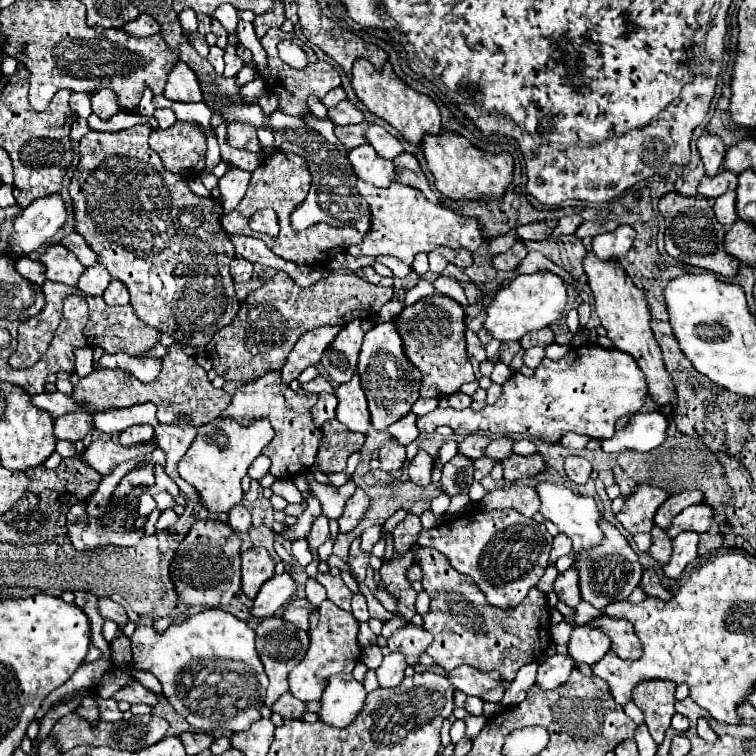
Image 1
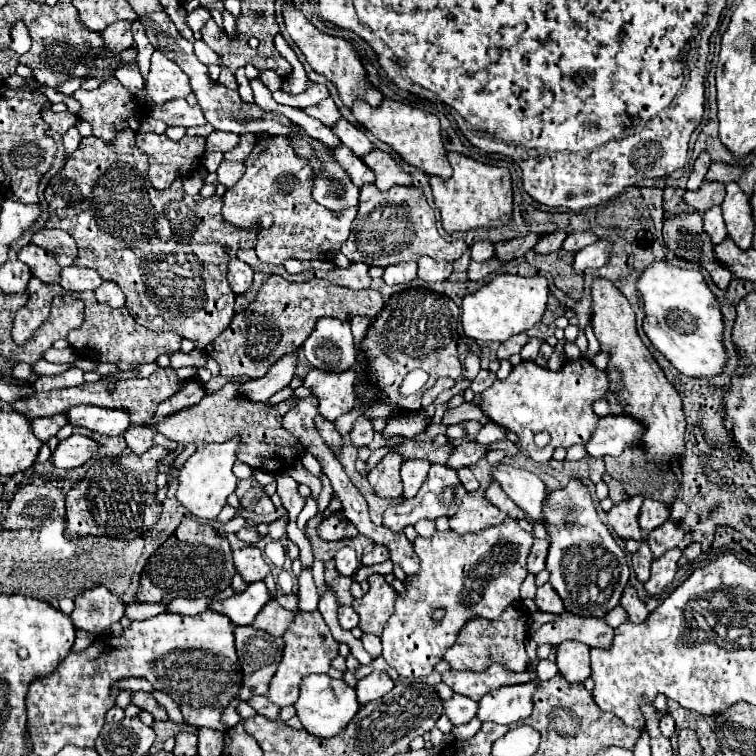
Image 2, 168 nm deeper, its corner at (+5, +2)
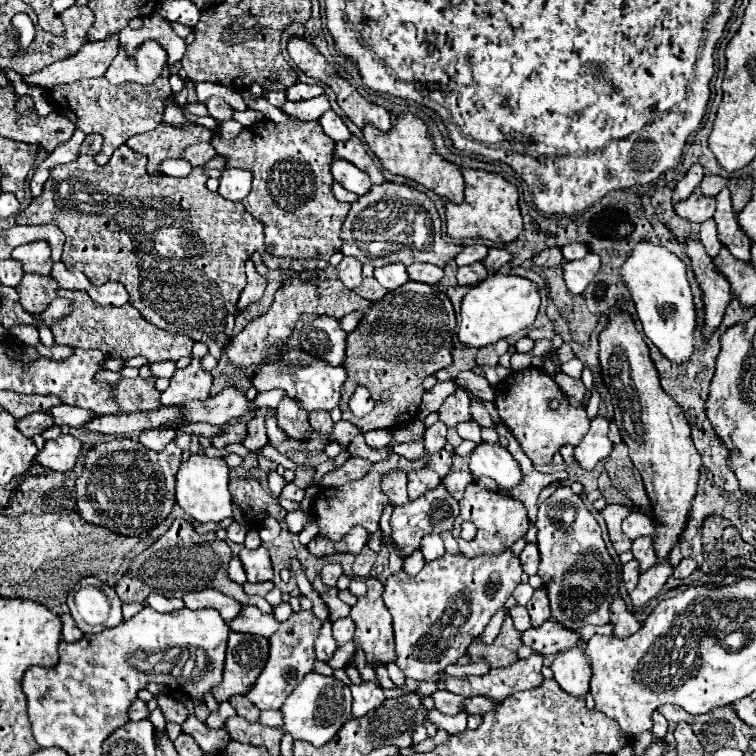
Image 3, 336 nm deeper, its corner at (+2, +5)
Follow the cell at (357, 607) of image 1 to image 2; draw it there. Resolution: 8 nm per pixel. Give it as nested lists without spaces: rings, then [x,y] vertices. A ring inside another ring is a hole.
[[[341,606],[339,608],[339,624],[345,630],[353,630],[357,626],[357,612],[353,612],[351,606]]]

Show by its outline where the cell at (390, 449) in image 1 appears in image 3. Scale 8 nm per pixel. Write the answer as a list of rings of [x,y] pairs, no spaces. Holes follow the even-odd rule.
[[[394,469],[392,473],[384,475],[382,491],[386,493],[386,497],[390,499],[392,505],[404,505],[404,503],[408,503],[408,495],[406,495],[406,473],[402,469]]]

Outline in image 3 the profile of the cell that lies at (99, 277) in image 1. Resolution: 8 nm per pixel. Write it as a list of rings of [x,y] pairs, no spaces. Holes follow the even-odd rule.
[[[62,261],[54,263],[52,267],[52,279],[62,285],[64,289],[88,289],[92,283],[88,281],[88,277],[84,277],[84,273],[80,273],[78,269],[66,267]]]

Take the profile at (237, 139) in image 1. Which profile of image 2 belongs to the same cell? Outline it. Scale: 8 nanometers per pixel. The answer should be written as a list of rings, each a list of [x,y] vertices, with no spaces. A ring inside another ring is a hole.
[[[211,132],[207,136],[207,144],[205,144],[205,152],[229,152],[235,148],[235,144],[239,142],[237,134],[231,132]]]

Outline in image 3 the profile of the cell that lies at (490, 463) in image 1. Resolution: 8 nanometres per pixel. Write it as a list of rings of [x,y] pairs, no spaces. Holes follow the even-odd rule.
[[[452,471],[452,473],[448,473],[444,479],[442,479],[442,483],[446,485],[446,489],[452,493],[452,497],[456,497],[456,499],[460,499],[462,495],[464,495],[464,489],[472,483],[474,479],[472,479],[472,475],[468,473],[468,471]]]

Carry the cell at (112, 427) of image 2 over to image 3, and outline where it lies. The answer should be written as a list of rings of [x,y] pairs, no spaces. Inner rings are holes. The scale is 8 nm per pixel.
[[[56,405],[48,411],[56,425],[70,425],[70,427],[82,427],[88,421],[92,421],[92,417],[96,417],[96,413],[92,413],[90,409],[76,409],[74,405]]]

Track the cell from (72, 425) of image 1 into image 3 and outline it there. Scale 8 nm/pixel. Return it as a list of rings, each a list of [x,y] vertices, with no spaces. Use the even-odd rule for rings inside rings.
[[[32,413],[32,415],[24,417],[24,419],[20,419],[16,427],[26,437],[34,437],[34,435],[42,435],[52,425],[54,425],[54,421],[52,421],[52,415],[50,413]]]

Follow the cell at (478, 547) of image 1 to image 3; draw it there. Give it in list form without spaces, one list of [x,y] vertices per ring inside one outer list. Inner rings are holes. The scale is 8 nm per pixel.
[[[508,547],[504,553],[498,553],[498,555],[480,555],[480,557],[464,557],[462,553],[458,555],[452,555],[452,553],[444,553],[442,557],[434,559],[434,561],[426,561],[424,569],[418,573],[418,575],[390,575],[388,581],[386,581],[386,587],[384,587],[384,603],[388,605],[390,613],[392,613],[392,619],[394,619],[394,637],[396,637],[396,665],[400,667],[400,671],[410,677],[410,679],[418,679],[418,681],[430,681],[434,675],[438,675],[440,671],[446,669],[446,665],[454,663],[458,657],[462,657],[468,649],[468,645],[472,643],[474,637],[478,637],[484,627],[488,625],[488,621],[492,619],[492,615],[504,607],[506,599],[514,593],[516,585],[520,583],[520,577],[522,577],[522,565],[520,565],[520,557],[512,553],[512,549]]]

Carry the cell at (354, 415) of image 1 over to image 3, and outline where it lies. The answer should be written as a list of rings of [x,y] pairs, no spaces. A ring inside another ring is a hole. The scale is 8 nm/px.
[[[286,349],[278,361],[258,365],[254,379],[252,379],[258,391],[284,389],[286,395],[292,399],[298,399],[306,411],[314,411],[314,409],[332,411],[334,407],[338,407],[340,395],[344,389],[344,381],[346,381],[346,369],[342,365],[332,367],[326,361],[320,361],[300,349]]]

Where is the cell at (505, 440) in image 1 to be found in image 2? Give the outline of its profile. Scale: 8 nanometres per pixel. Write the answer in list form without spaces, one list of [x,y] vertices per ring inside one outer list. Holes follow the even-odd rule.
[[[467,440],[467,442],[455,442],[453,446],[453,452],[449,456],[449,460],[445,462],[447,468],[463,468],[463,466],[471,466],[475,464],[483,454],[487,452],[487,446],[483,444],[477,444],[473,440]]]

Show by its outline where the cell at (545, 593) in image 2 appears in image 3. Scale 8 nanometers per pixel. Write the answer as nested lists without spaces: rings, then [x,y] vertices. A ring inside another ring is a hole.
[[[544,587],[536,589],[534,597],[530,599],[530,603],[526,605],[530,617],[532,617],[532,625],[540,627],[546,619],[550,619],[550,609],[548,609],[548,591]]]

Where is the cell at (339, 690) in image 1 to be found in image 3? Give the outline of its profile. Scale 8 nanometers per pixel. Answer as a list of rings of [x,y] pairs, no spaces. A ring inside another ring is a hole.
[[[308,673],[308,677],[304,677],[304,681],[300,681],[300,685],[290,693],[280,711],[284,713],[284,733],[320,747],[328,743],[352,717],[352,695],[348,685],[338,681],[336,677]]]

